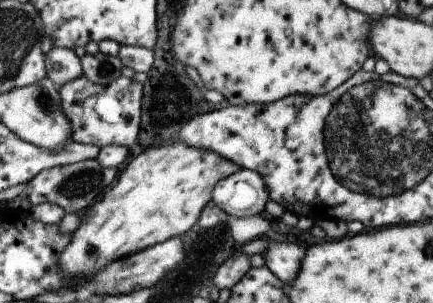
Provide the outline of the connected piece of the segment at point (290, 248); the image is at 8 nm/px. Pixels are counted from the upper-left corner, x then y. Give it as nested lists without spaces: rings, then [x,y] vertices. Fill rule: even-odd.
[[[265,238],[265,240],[268,243],[268,247],[266,247],[266,251],[261,254],[261,257],[264,257],[264,266],[280,282],[288,283],[288,281],[292,281],[292,279],[298,275],[298,271],[300,271],[300,259],[302,259],[302,255],[304,255],[304,249],[300,249],[298,245],[293,245],[289,242],[278,243],[278,241],[269,241],[267,238]]]

